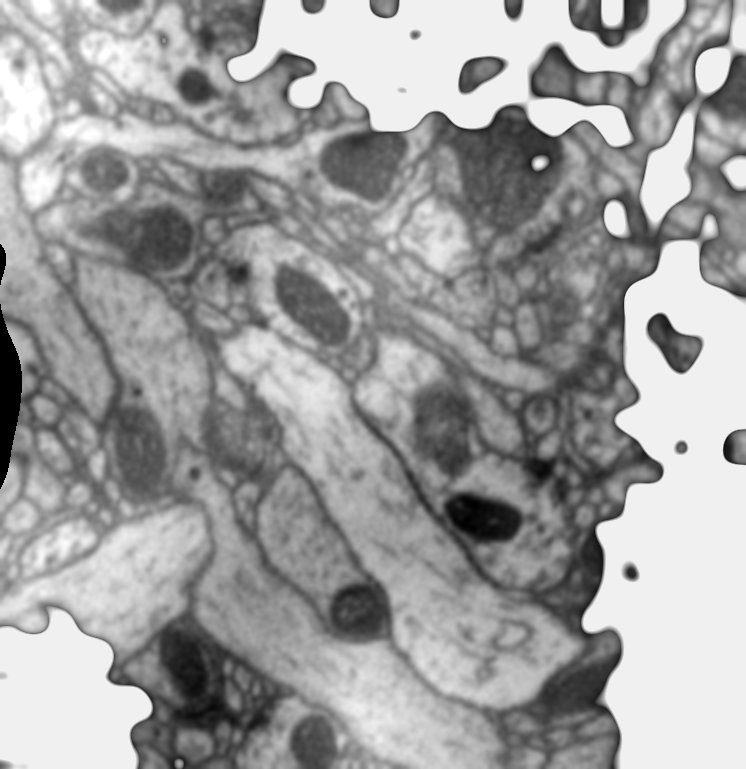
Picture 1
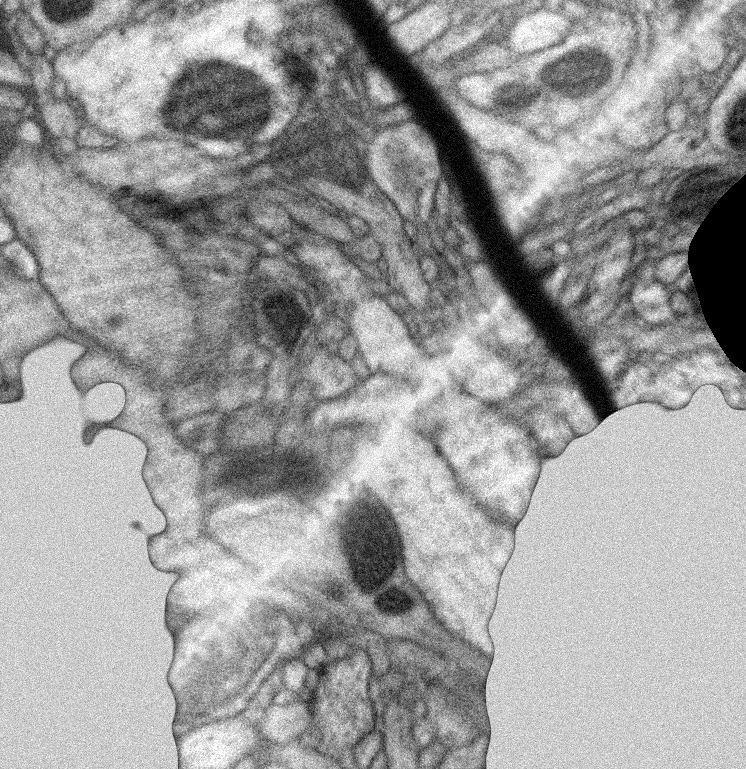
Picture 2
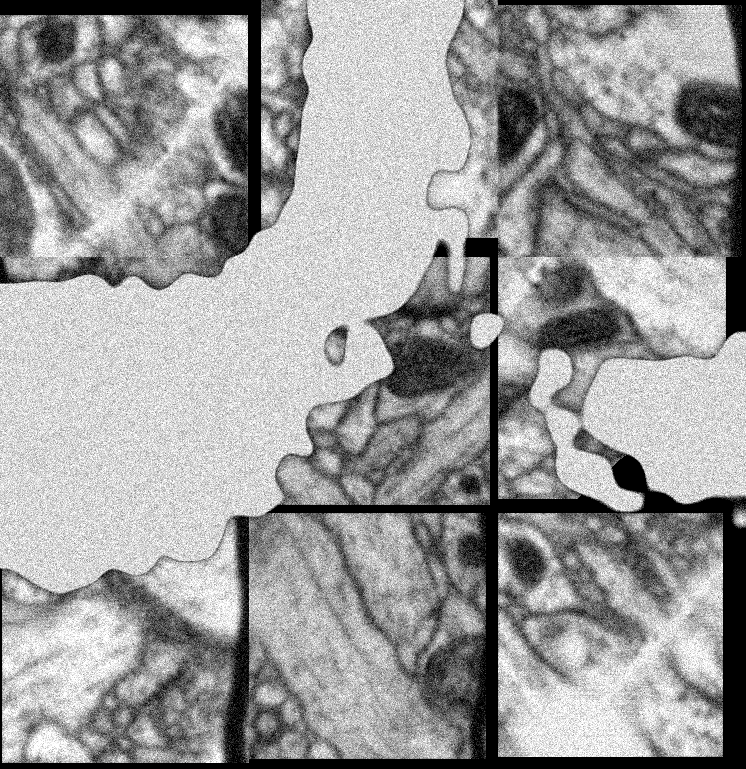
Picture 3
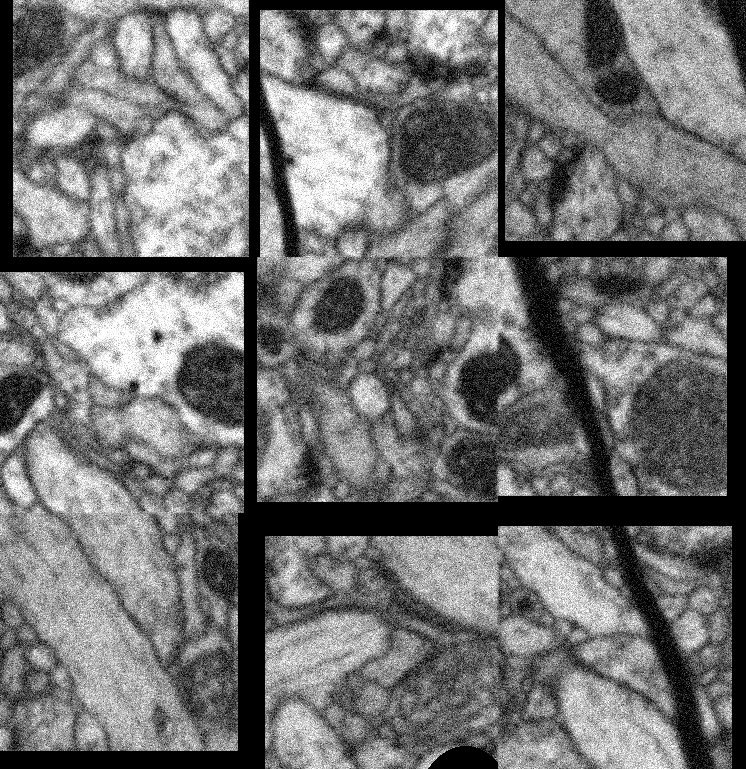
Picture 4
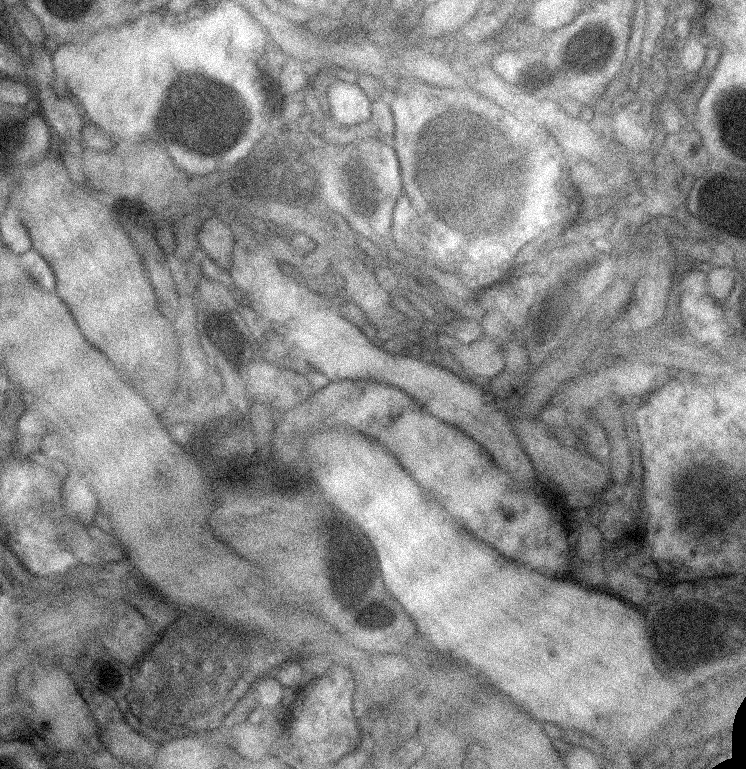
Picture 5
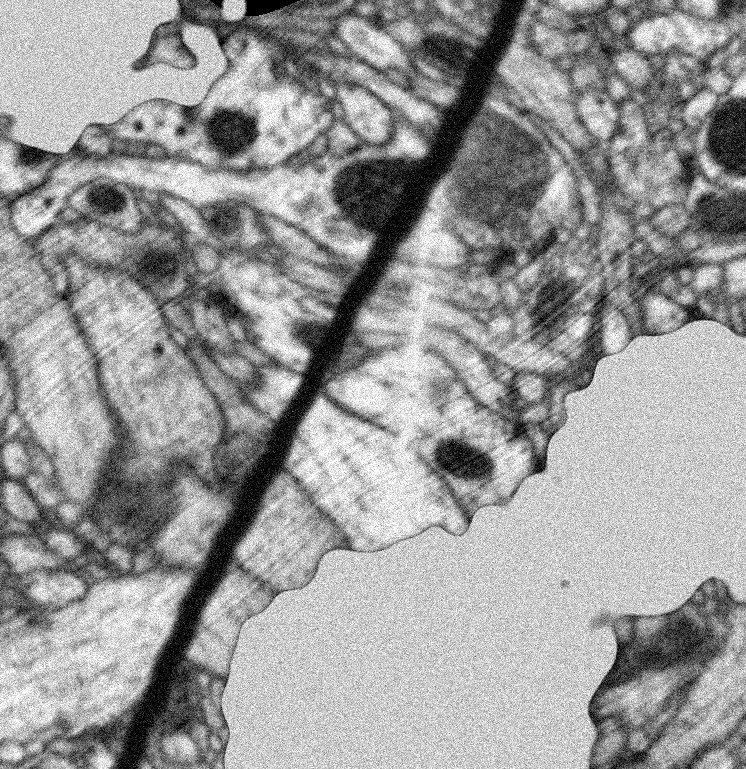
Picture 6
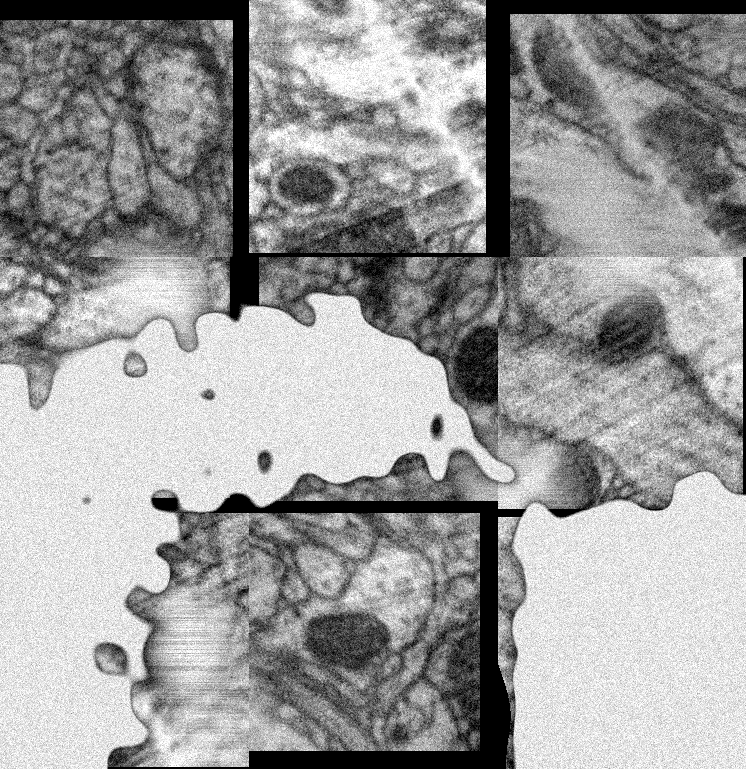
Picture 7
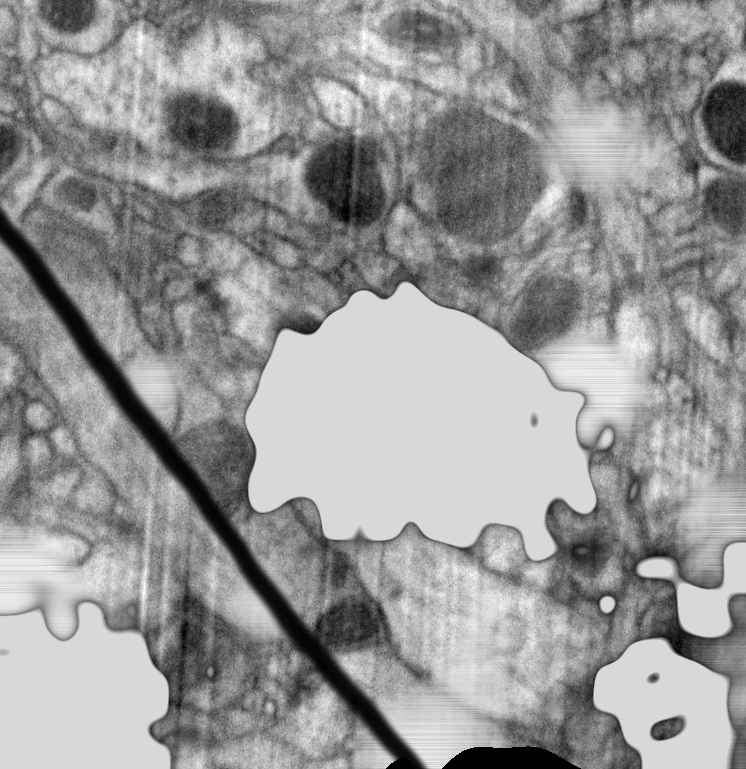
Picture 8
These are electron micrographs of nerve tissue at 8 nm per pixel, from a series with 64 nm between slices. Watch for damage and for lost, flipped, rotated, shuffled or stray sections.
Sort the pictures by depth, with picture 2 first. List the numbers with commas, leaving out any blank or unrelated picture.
2, 5, 4, 3, 8, 6, 1, 7

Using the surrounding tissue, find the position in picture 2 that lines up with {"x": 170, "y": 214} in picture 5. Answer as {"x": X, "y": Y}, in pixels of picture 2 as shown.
{"x": 198, "y": 196}

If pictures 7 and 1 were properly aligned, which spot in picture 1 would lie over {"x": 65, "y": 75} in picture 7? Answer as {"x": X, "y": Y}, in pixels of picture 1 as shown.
{"x": 588, "y": 309}

